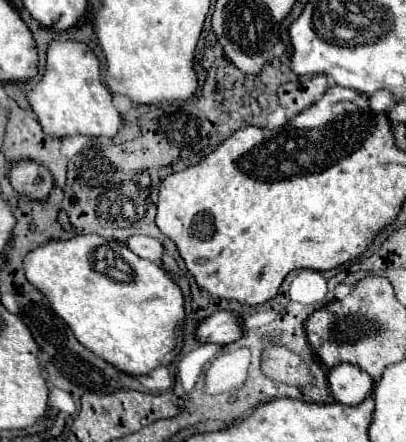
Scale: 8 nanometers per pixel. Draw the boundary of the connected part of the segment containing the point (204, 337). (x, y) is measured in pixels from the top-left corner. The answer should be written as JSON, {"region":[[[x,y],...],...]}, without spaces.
{"region":[[[216,311],[208,319],[204,319],[200,323],[200,327],[196,329],[196,339],[200,343],[214,343],[220,347],[224,347],[240,337],[242,337],[240,321],[230,311]]]}

